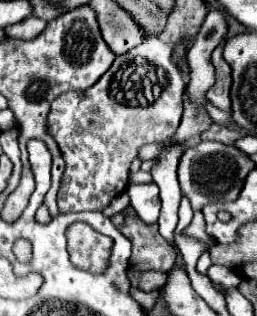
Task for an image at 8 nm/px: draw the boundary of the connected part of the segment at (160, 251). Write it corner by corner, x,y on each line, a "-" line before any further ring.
131,205
125,211
111,217
111,221
133,243
131,267
135,271
169,271
171,265
175,265
175,251
171,243
165,237
161,237
157,223
143,223

